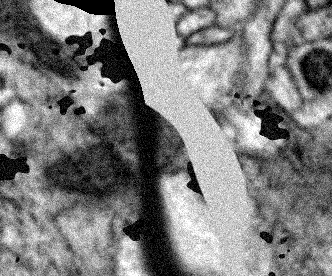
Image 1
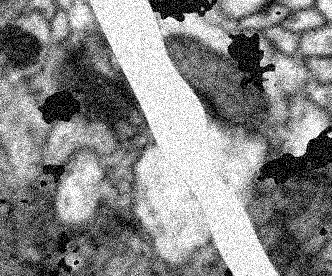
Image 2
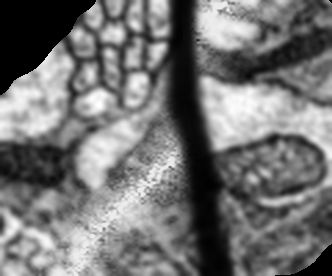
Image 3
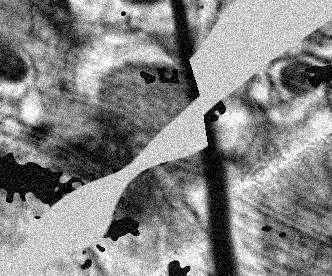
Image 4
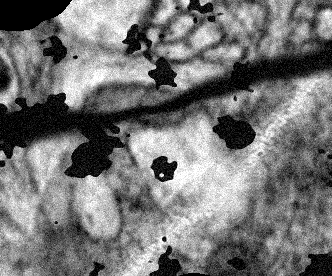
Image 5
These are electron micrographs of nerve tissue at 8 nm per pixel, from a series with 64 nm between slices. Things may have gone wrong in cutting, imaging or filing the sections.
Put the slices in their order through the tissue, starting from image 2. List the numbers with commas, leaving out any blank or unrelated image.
2, 5, 4, 1, 3

